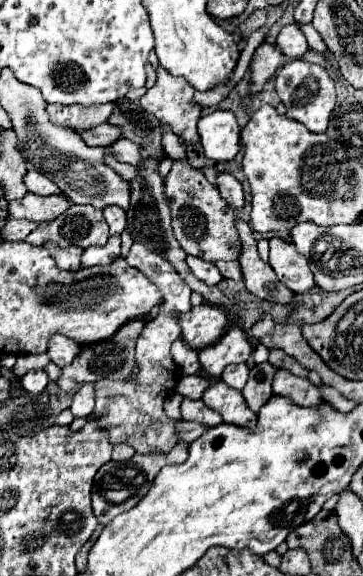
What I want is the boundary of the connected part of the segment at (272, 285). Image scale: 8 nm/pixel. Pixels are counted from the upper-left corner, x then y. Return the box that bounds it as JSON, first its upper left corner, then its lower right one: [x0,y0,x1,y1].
[236,221,292,305]

